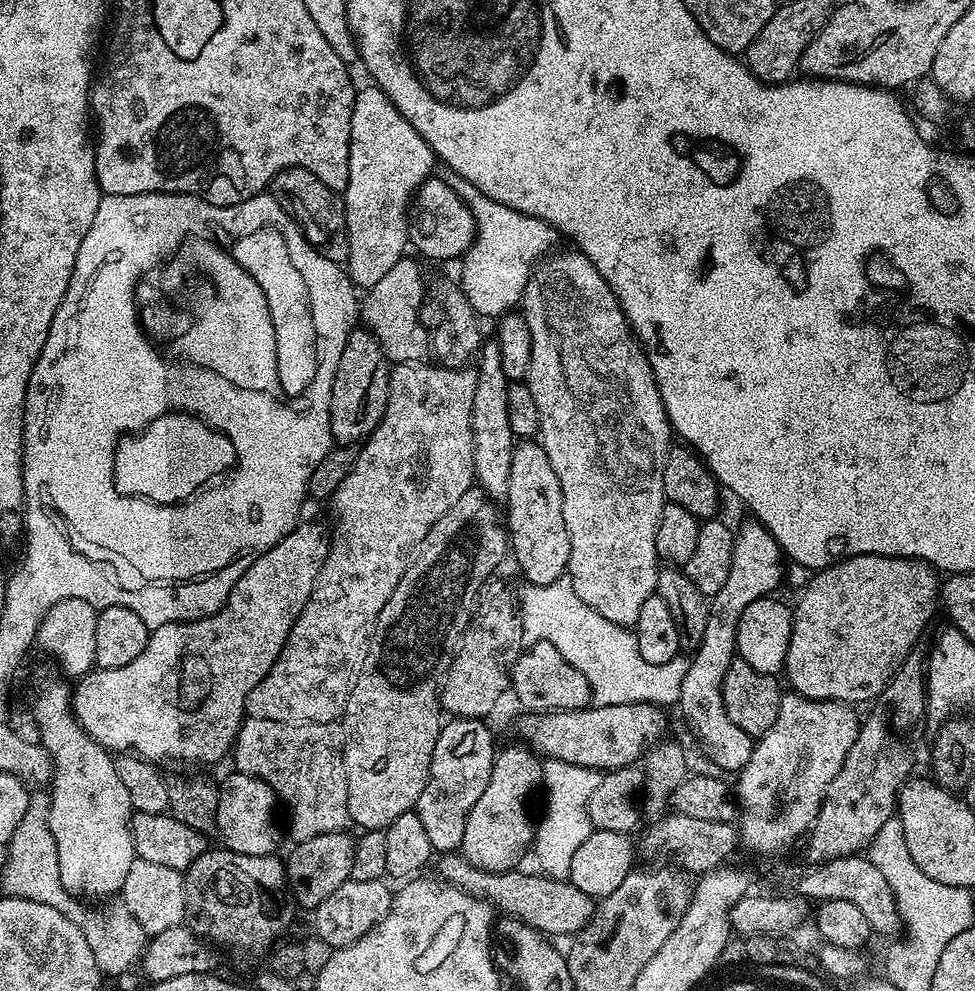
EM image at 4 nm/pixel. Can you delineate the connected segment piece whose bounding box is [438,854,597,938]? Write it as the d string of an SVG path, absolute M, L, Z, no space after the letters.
M444 854L439 860L439 879L448 881L471 896L485 900L493 909L501 908L505 917L521 920L523 924L536 928L549 938L575 937L576 933L581 932L592 921L592 915L596 913L597 901L582 894L578 886L569 884L567 880L555 880L543 874L531 876L528 872L520 872L521 870L487 872L476 868L460 854Z

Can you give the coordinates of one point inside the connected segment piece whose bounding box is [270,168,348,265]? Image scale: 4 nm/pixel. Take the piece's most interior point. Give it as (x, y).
(319, 210)

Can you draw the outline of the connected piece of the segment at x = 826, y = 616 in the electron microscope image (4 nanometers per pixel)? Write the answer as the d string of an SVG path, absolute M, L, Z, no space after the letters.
M874 553L865 556L851 556L845 560L840 560L837 564L832 564L828 568L819 569L804 584L800 593L800 601L794 604L792 613L792 633L790 634L790 650L786 650L786 662L784 663L783 675L788 676L787 687L793 693L805 696L810 700L835 700L841 704L857 706L865 700L871 702L879 696L881 690L894 678L898 666L912 653L912 649L921 643L920 635L924 632L924 627L932 620L932 615L938 612L938 577L937 569L930 564L925 564L923 560L911 560L901 556L876 556Z

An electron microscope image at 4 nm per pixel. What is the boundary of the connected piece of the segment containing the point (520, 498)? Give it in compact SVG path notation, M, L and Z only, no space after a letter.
M524 438L513 447L510 458L510 490L506 501L506 527L510 537L510 552L516 555L516 564L527 583L546 586L565 579L570 562L570 534L566 534L566 518L562 518L562 486L546 450L535 439Z

